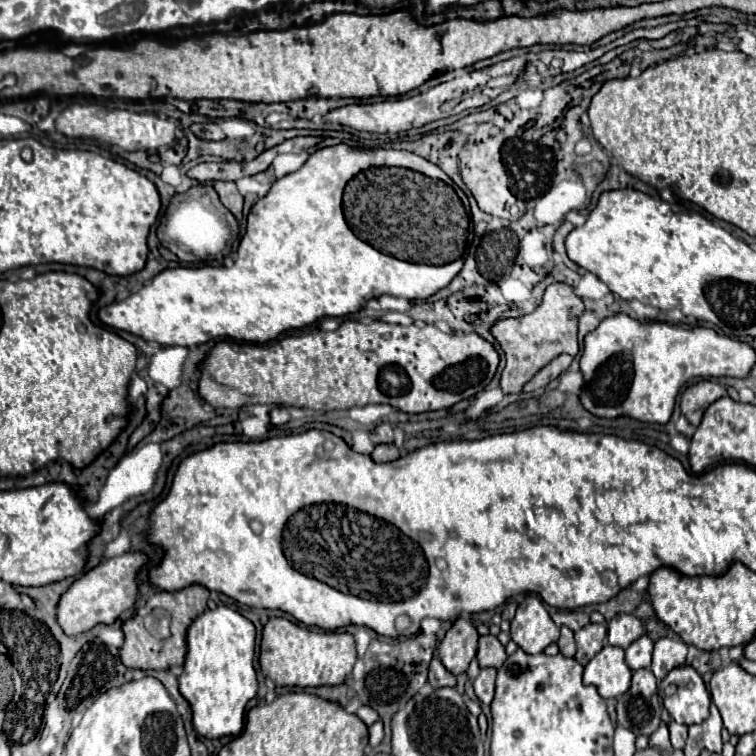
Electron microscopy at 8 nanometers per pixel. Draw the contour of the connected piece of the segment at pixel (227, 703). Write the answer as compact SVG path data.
M219 606L205 610L187 630L187 654L179 692L191 706L193 728L205 738L237 736L243 728L247 702L257 694L257 676L253 668L255 626L239 612Z

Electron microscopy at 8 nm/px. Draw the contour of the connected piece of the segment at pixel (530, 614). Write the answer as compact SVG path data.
M527 596L511 622L511 640L527 654L541 654L549 644L557 642L559 628L537 596Z

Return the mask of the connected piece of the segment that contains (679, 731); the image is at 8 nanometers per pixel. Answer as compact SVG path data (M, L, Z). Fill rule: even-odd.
M675 720L669 724L669 732L671 732L671 746L673 748L683 748L685 740L687 740L687 726L685 724L677 724Z

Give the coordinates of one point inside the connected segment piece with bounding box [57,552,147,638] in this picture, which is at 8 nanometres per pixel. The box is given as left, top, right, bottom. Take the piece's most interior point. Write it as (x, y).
(98, 597)

